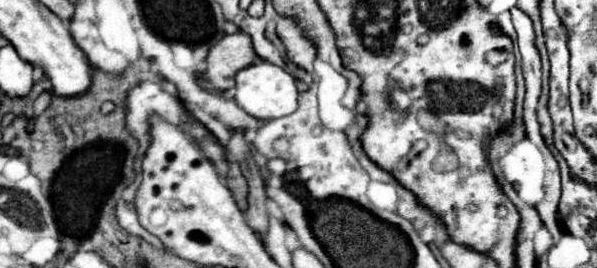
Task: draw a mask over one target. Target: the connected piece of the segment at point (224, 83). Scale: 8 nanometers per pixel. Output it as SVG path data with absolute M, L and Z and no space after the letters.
M235 33L225 35L217 45L211 47L207 55L207 73L199 81L207 89L227 91L235 87L237 71L249 67L257 57L249 35Z

